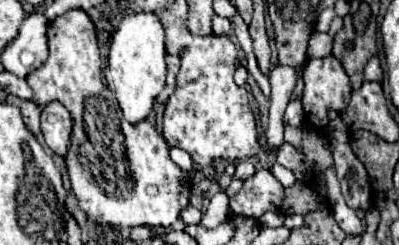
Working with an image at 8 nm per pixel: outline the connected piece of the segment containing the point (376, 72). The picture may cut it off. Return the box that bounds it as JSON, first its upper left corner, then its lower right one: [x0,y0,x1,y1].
[364,57,382,81]

